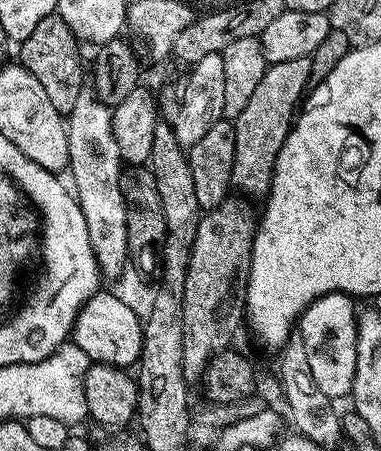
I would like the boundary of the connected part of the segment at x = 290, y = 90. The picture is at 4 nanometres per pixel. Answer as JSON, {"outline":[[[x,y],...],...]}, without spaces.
{"outline":[[[311,58],[271,63],[265,69],[262,80],[258,80],[258,88],[254,88],[246,108],[242,108],[242,112],[234,119],[236,131],[232,185],[241,195],[249,199],[263,199],[272,186],[278,152],[282,152],[282,144],[292,131],[298,107],[309,89],[311,63]]]}

